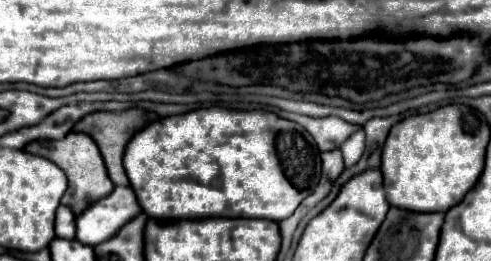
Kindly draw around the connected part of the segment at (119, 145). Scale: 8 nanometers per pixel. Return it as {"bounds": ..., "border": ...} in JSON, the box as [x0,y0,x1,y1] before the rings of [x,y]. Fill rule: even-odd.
{"bounds":[73,108,157,186],"border":[[[131,108],[131,110],[125,110],[125,112],[95,112],[95,114],[89,114],[85,118],[81,118],[73,130],[75,132],[85,132],[87,136],[91,136],[95,140],[95,144],[99,146],[101,154],[103,154],[103,160],[105,160],[105,166],[107,166],[107,172],[109,172],[109,178],[115,186],[129,186],[129,178],[123,170],[123,154],[125,154],[125,146],[127,142],[139,132],[143,130],[147,124],[151,124],[157,116],[151,114],[151,112],[145,112],[141,108]]]}

